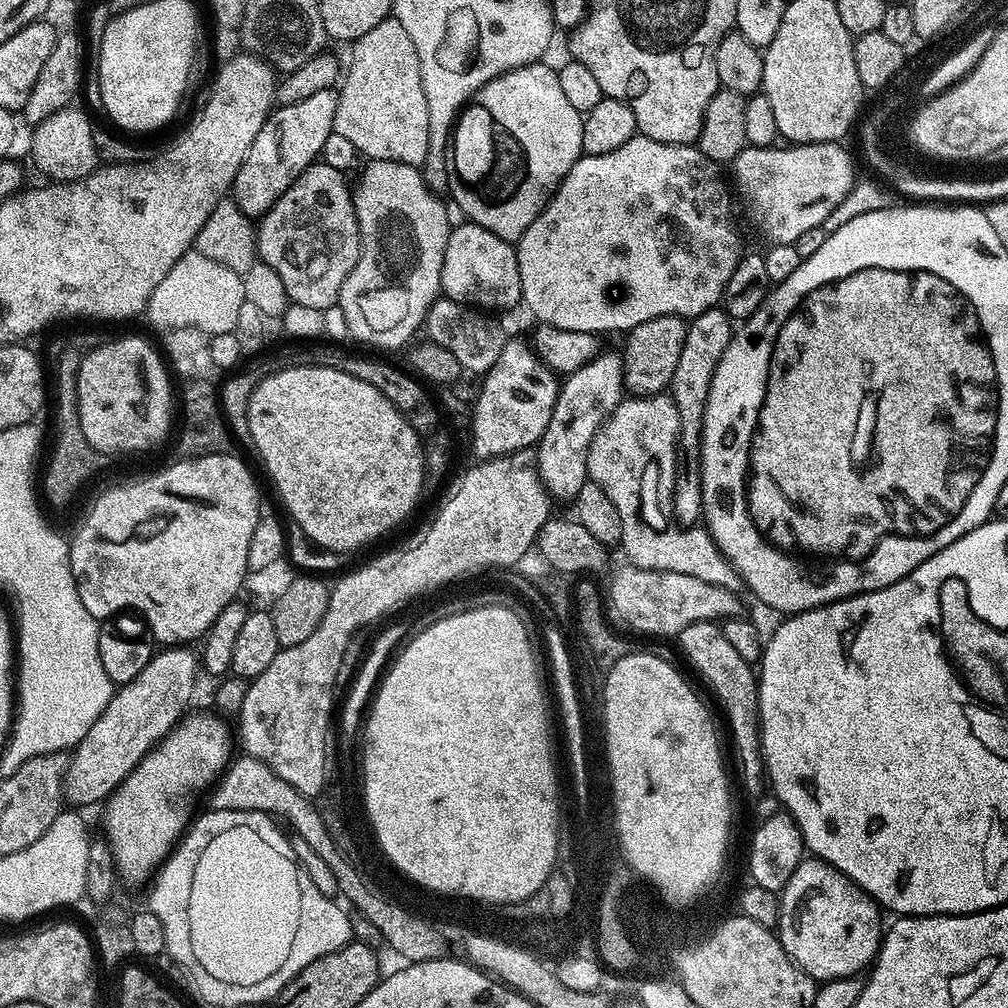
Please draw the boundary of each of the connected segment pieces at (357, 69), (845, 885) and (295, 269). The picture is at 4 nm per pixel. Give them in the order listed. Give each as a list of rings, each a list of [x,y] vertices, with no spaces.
[[[389,16],[353,43],[350,68],[339,87],[334,116],[336,132],[371,160],[423,165],[429,154],[429,110],[422,86],[421,64],[410,34]]]
[[[815,858],[801,860],[794,874],[790,874],[790,882],[786,882],[778,899],[780,901],[778,921],[780,944],[786,950],[788,957],[813,980],[823,982],[847,976],[859,977],[875,961],[882,939],[881,909],[876,901],[865,894],[853,880],[846,878],[838,869],[830,867],[826,861]]]
[[[323,162],[311,164],[259,221],[256,232],[259,259],[277,272],[293,304],[320,309],[335,305],[350,270],[358,262],[358,218],[352,201],[353,189],[344,179],[345,173],[332,166]]]

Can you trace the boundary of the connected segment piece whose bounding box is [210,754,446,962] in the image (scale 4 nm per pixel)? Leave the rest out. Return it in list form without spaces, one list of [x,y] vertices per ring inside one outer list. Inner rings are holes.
[[[247,754],[241,755],[241,757],[241,760],[236,758],[229,763],[228,767],[224,769],[223,776],[216,781],[211,789],[211,807],[213,809],[264,812],[279,821],[285,820],[293,828],[291,831],[294,835],[303,838],[325,860],[326,866],[330,866],[330,870],[334,870],[339,895],[345,896],[356,907],[355,911],[359,915],[368,919],[378,928],[388,946],[398,950],[403,957],[408,958],[411,962],[438,960],[445,955],[446,941],[435,936],[433,930],[428,931],[421,927],[419,915],[408,920],[408,910],[394,910],[393,907],[386,906],[385,903],[381,903],[381,900],[373,899],[368,892],[365,892],[364,885],[360,884],[360,880],[356,879],[356,873],[352,872],[350,862],[335,844],[330,830],[326,828],[325,813],[320,812],[309,797],[303,796],[298,790],[294,790],[294,786],[290,786],[288,782],[278,778],[278,774],[274,774],[274,770],[270,770],[270,766],[266,766],[266,762]]]

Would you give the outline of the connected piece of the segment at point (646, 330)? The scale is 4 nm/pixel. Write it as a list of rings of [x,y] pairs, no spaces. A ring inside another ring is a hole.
[[[682,316],[650,318],[650,322],[642,322],[627,332],[628,341],[622,347],[624,386],[632,396],[659,396],[671,385],[687,333],[688,324]]]

